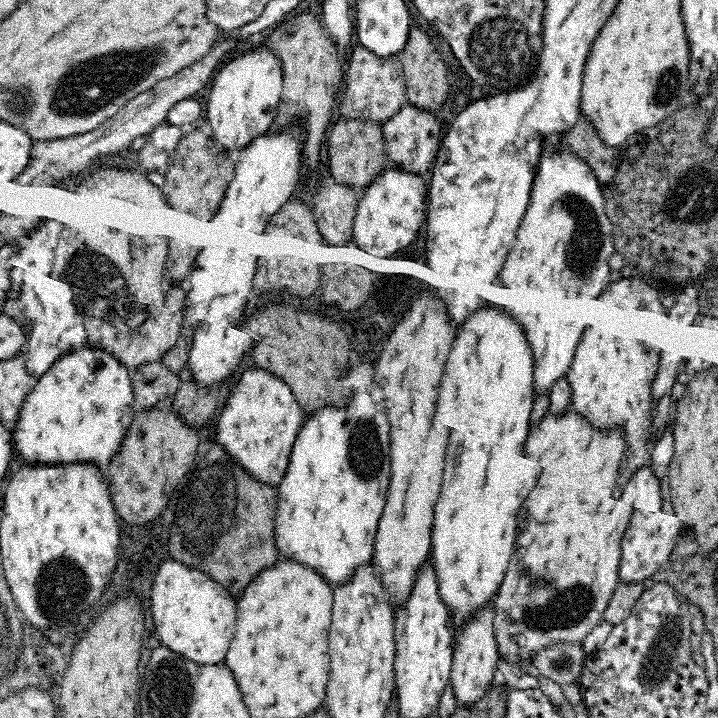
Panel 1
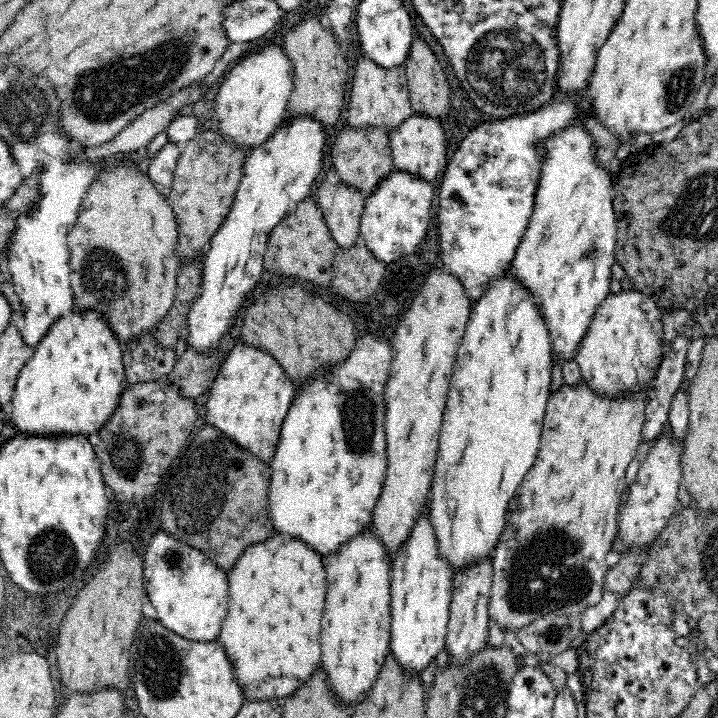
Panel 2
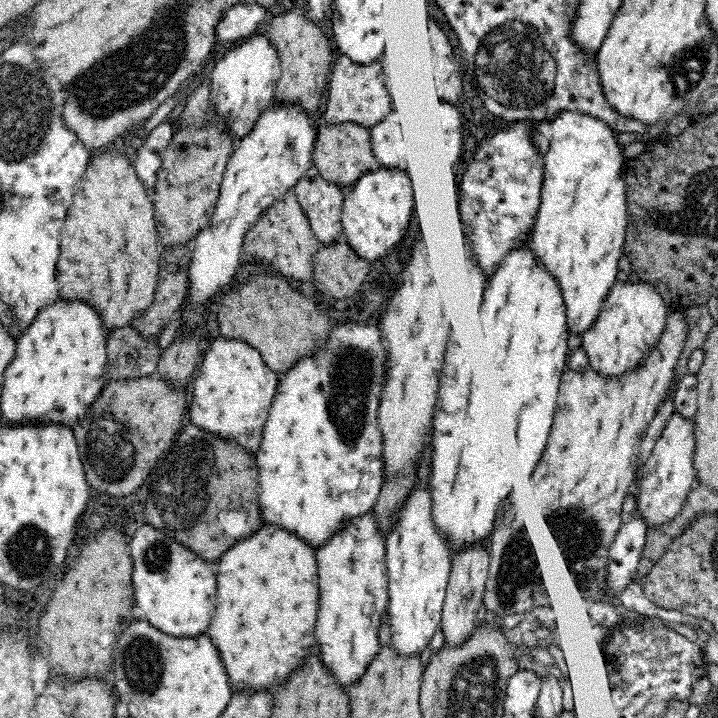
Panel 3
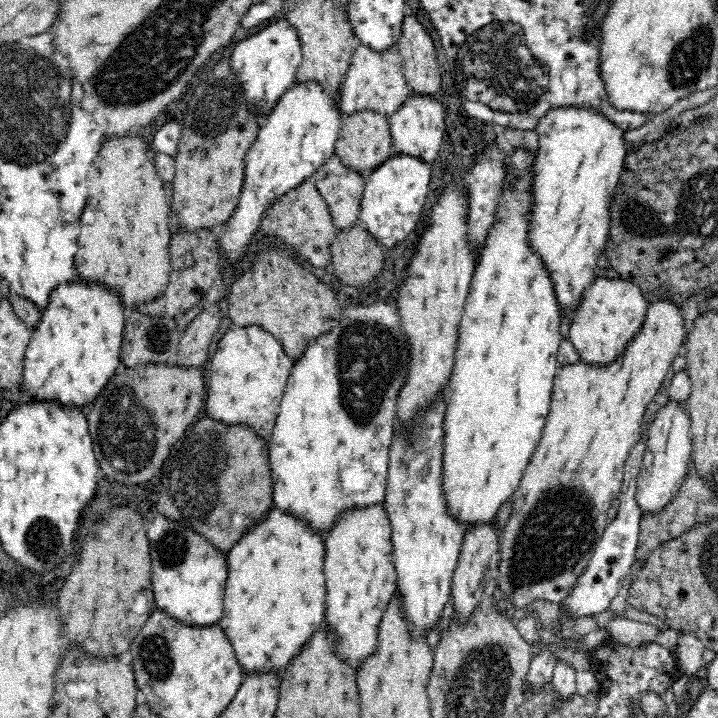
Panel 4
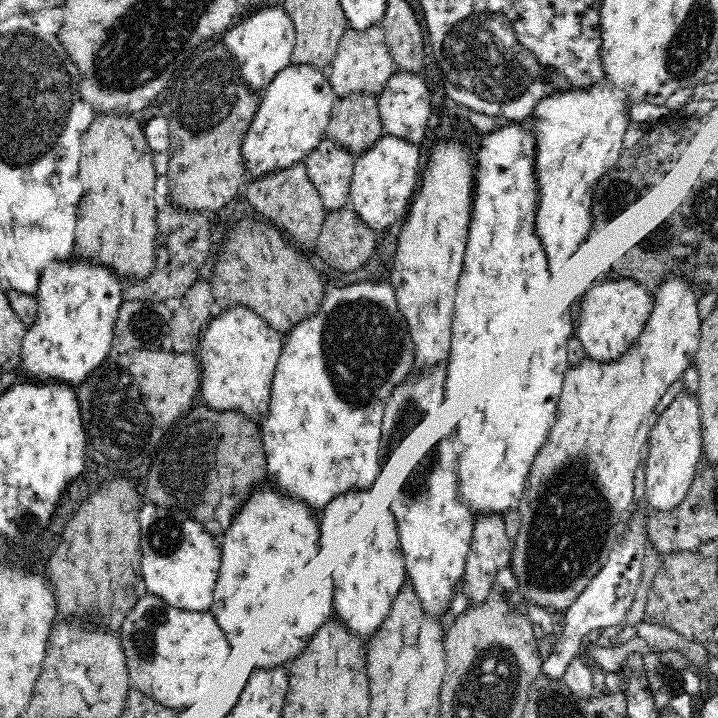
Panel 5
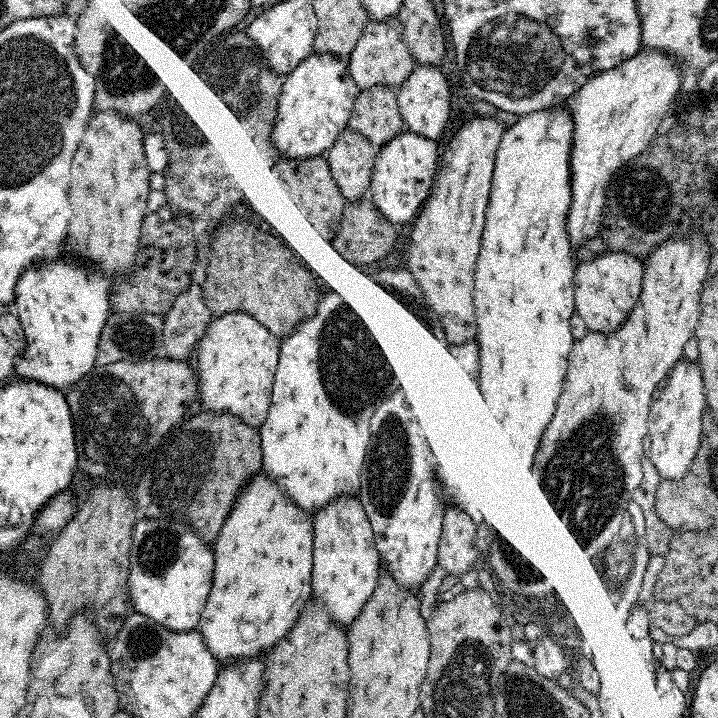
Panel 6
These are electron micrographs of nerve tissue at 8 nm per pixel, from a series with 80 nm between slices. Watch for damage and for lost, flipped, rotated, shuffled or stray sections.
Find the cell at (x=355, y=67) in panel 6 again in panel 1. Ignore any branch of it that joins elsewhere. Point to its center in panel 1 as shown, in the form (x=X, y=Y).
(x=376, y=88)

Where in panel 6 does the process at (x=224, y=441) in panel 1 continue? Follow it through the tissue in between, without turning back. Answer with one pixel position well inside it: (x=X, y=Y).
(x=239, y=356)

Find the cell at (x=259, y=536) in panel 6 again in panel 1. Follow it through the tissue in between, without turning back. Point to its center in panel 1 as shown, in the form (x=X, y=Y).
(x=279, y=657)

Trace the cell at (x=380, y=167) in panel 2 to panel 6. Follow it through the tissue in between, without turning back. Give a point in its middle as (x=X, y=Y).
(x=376, y=113)

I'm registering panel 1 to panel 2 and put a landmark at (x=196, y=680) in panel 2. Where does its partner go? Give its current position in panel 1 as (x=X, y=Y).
(x=203, y=697)

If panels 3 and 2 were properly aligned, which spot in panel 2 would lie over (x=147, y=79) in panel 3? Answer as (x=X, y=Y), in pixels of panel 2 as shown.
(x=159, y=76)

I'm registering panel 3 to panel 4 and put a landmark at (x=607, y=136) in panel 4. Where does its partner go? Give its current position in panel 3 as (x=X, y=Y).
(x=613, y=135)

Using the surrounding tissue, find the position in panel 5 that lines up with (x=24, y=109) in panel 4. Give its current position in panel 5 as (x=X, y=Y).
(x=16, y=102)

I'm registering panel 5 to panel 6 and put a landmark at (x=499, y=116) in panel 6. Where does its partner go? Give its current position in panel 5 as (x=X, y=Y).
(x=475, y=116)

